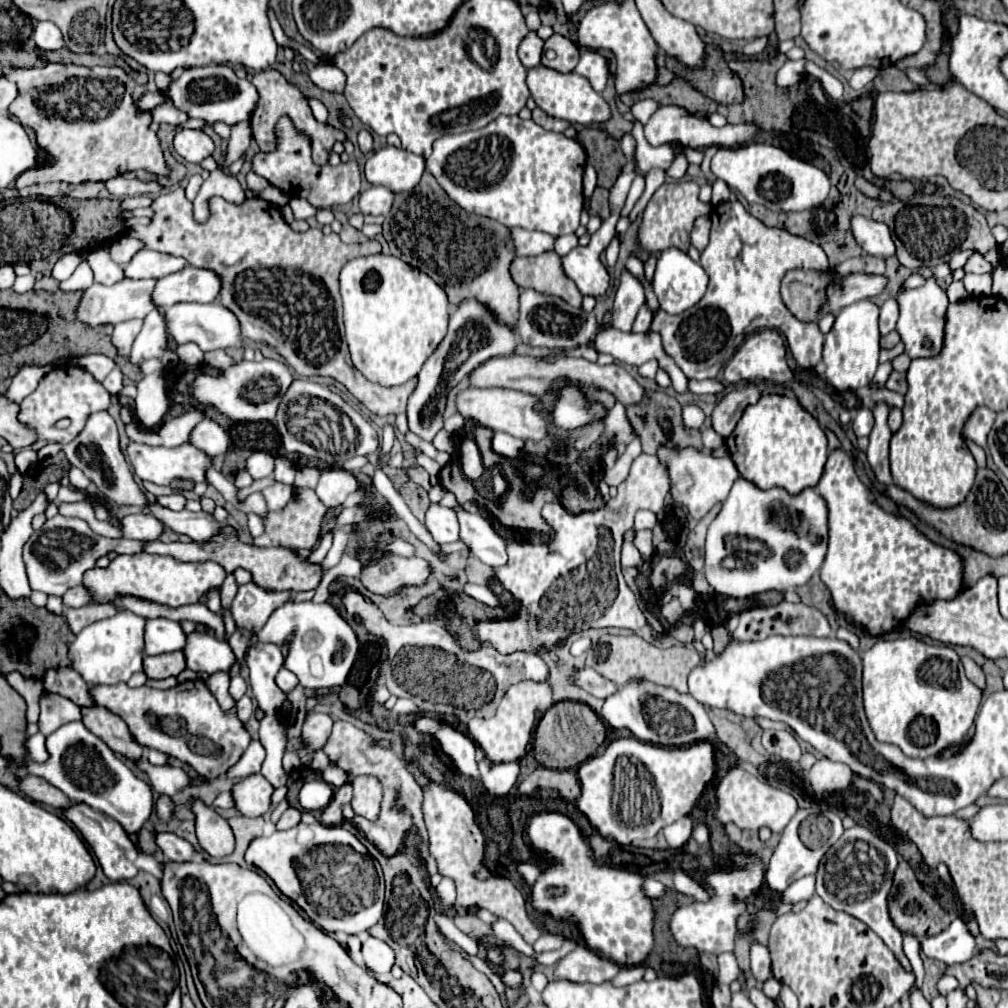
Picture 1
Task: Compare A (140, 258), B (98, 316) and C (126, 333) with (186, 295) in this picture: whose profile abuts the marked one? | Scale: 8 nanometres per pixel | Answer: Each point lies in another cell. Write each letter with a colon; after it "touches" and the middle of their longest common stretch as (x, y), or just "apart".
A: touches (173, 273)
B: touches (150, 296)
C: apart

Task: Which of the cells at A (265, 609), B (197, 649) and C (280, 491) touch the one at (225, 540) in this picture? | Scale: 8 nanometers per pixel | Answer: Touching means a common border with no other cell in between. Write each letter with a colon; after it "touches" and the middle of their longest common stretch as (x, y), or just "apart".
A: touches (270, 590)
B: apart
C: apart

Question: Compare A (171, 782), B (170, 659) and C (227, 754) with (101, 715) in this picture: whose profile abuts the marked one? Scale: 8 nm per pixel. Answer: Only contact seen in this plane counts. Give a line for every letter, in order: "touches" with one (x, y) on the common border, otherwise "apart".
A: touches (138, 758)
B: apart
C: touches (124, 723)

